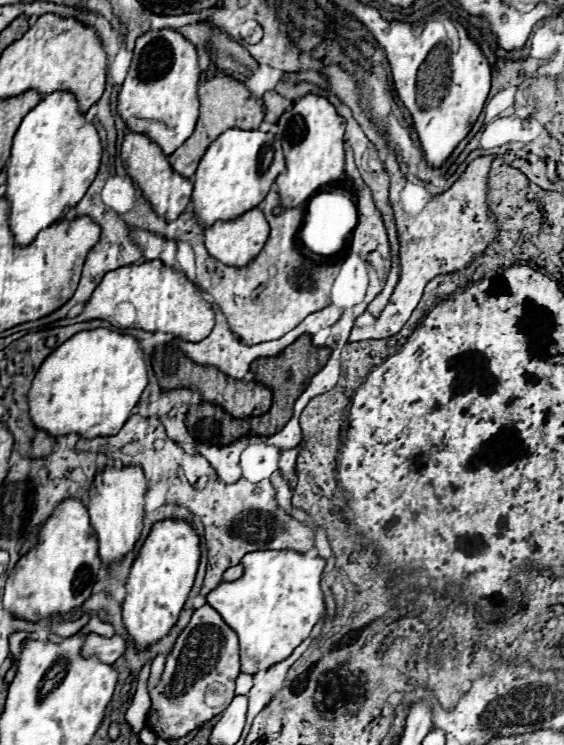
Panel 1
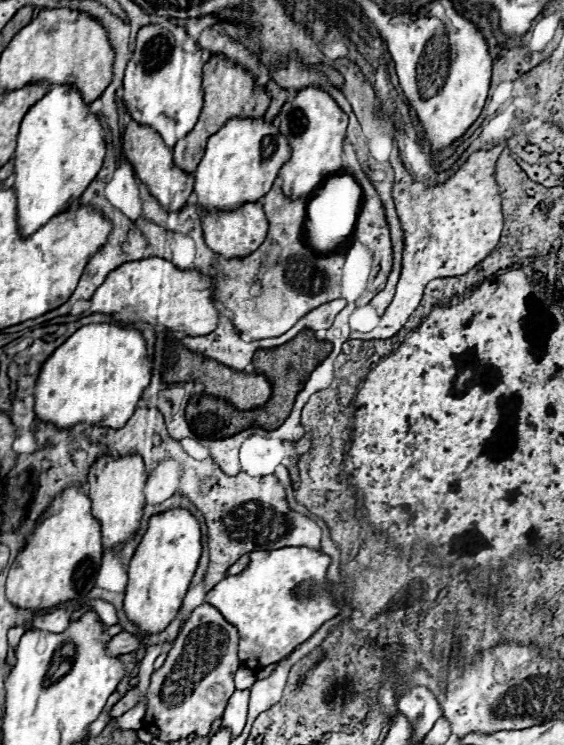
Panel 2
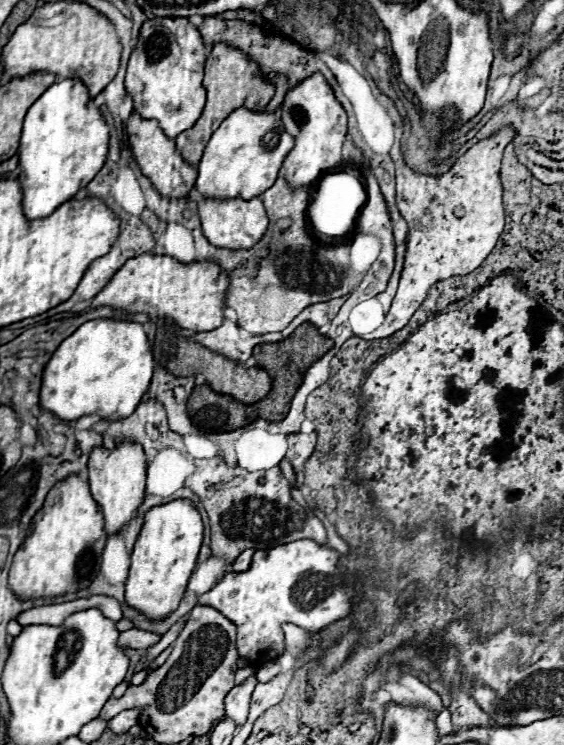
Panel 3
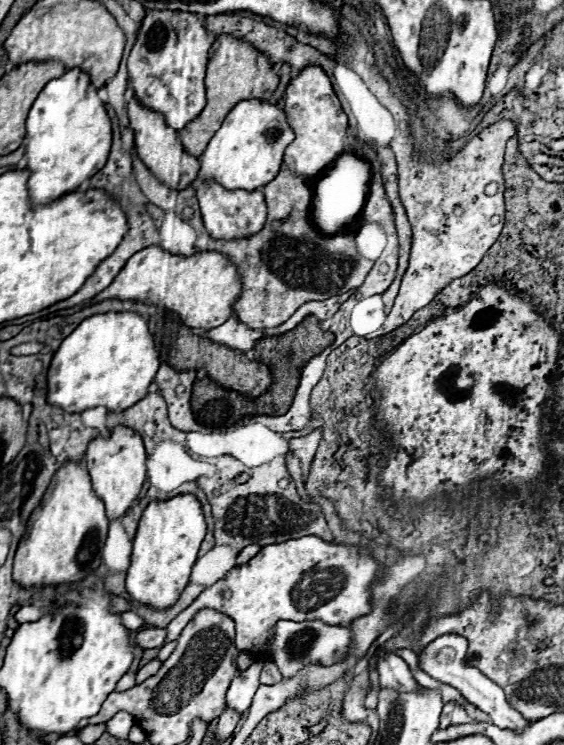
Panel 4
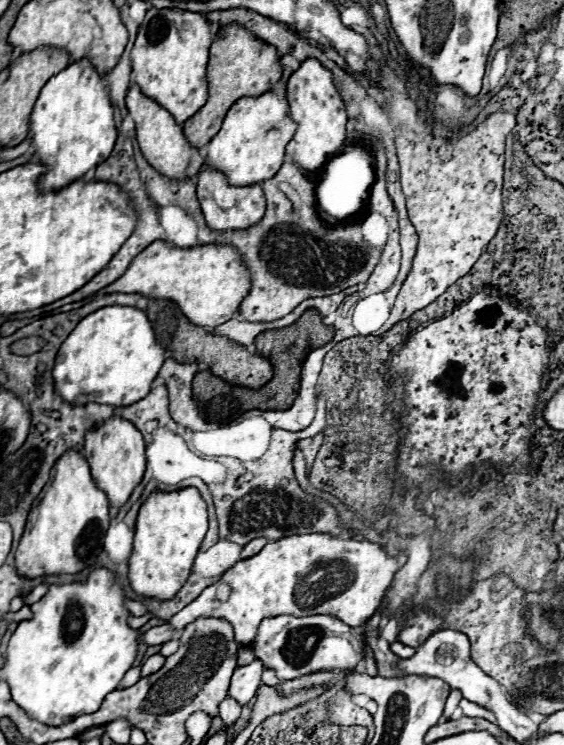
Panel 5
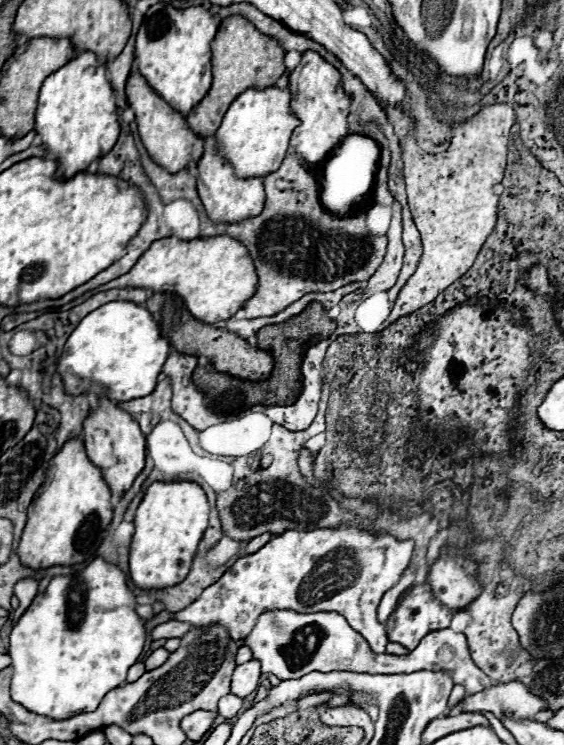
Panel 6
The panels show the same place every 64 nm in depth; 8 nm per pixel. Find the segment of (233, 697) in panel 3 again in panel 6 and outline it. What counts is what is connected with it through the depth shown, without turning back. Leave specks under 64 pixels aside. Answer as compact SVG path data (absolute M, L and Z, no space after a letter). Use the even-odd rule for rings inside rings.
M250 660L246 664L236 666L236 670L232 674L232 690L230 692L244 700L258 688L258 684L260 684L260 662Z

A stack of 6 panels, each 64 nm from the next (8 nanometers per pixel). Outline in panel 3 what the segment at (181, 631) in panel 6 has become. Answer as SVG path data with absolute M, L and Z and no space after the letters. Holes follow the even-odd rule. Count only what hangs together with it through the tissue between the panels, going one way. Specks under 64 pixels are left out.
M126 630L118 636L118 646L124 650L140 650L140 648L150 648L152 644L156 644L160 640L160 636L144 632L144 630Z

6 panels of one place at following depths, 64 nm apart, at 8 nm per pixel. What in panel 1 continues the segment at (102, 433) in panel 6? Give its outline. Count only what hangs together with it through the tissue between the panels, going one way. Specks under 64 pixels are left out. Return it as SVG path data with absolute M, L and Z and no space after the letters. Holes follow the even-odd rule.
M108 468L96 474L90 488L88 514L90 526L98 540L98 554L104 566L120 564L138 542L144 518L144 494L146 480L140 468Z

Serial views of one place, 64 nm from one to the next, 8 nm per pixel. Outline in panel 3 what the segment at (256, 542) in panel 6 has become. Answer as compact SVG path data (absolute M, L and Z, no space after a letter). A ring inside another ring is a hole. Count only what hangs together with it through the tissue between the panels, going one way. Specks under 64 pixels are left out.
M250 548L250 550L244 550L244 552L234 560L232 570L234 570L234 572L244 572L244 570L248 570L250 560L252 560L252 554L254 554L254 550L252 550L252 548Z

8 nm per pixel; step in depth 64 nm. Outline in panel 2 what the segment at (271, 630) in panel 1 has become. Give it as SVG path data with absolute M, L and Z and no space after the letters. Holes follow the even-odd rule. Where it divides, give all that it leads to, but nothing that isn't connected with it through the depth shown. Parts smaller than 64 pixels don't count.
M286 546L272 552L258 550L250 554L250 562L240 574L224 578L206 594L206 602L238 628L244 668L258 670L280 662L340 612L328 592L328 564L330 556L304 546Z

